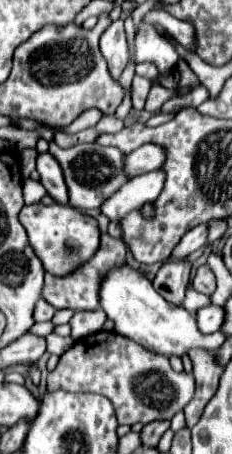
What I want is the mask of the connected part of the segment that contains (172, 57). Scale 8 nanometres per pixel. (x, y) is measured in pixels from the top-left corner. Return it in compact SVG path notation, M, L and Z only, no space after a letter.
M141 21L135 27L133 59L135 59L135 63L153 61L153 63L157 63L159 71L163 73L167 69L173 69L173 65L177 65L179 55L175 51L175 45L171 45L165 37L161 37L151 25Z

